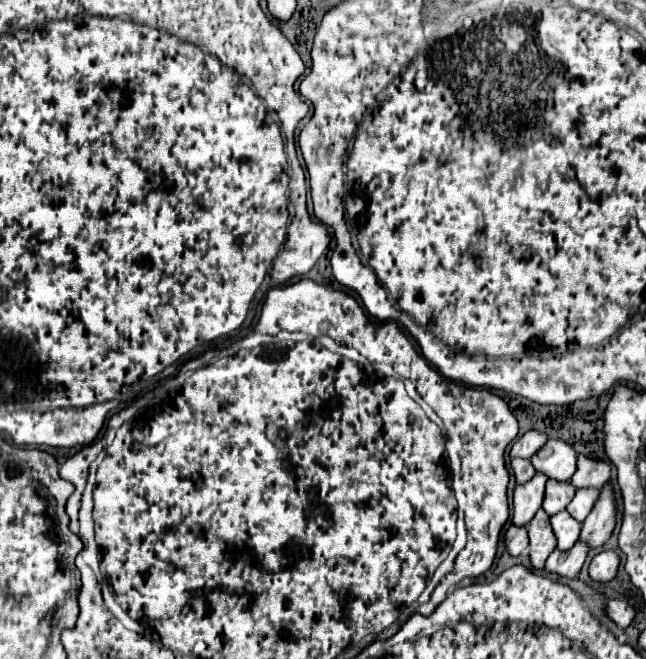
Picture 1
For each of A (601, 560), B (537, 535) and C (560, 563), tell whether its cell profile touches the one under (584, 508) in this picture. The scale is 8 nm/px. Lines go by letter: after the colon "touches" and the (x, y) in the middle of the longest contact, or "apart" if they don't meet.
A: apart
B: apart
C: apart

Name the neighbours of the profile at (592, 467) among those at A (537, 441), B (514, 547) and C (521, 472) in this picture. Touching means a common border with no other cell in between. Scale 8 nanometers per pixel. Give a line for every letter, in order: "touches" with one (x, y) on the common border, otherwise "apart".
A: apart
B: apart
C: apart

